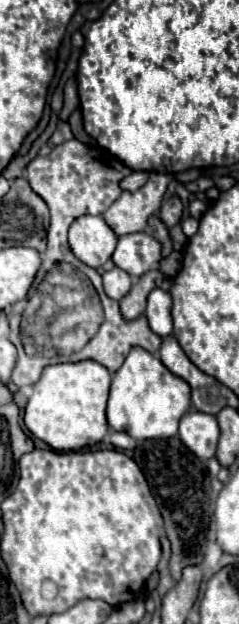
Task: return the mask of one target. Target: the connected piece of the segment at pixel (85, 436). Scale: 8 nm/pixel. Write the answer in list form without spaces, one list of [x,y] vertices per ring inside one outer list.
[[[95,360],[47,366],[27,402],[25,426],[53,450],[79,450],[97,444],[109,432],[105,418],[109,384],[109,370]]]

